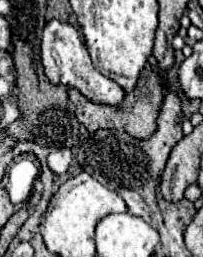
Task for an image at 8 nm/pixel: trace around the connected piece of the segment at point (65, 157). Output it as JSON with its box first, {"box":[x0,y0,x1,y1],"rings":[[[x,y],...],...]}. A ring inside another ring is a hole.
{"box":[48,147,72,175],"rings":[[[62,147],[62,149],[52,149],[50,155],[48,155],[48,167],[56,173],[56,175],[62,175],[66,173],[68,165],[72,161],[72,151],[68,147]]]}

